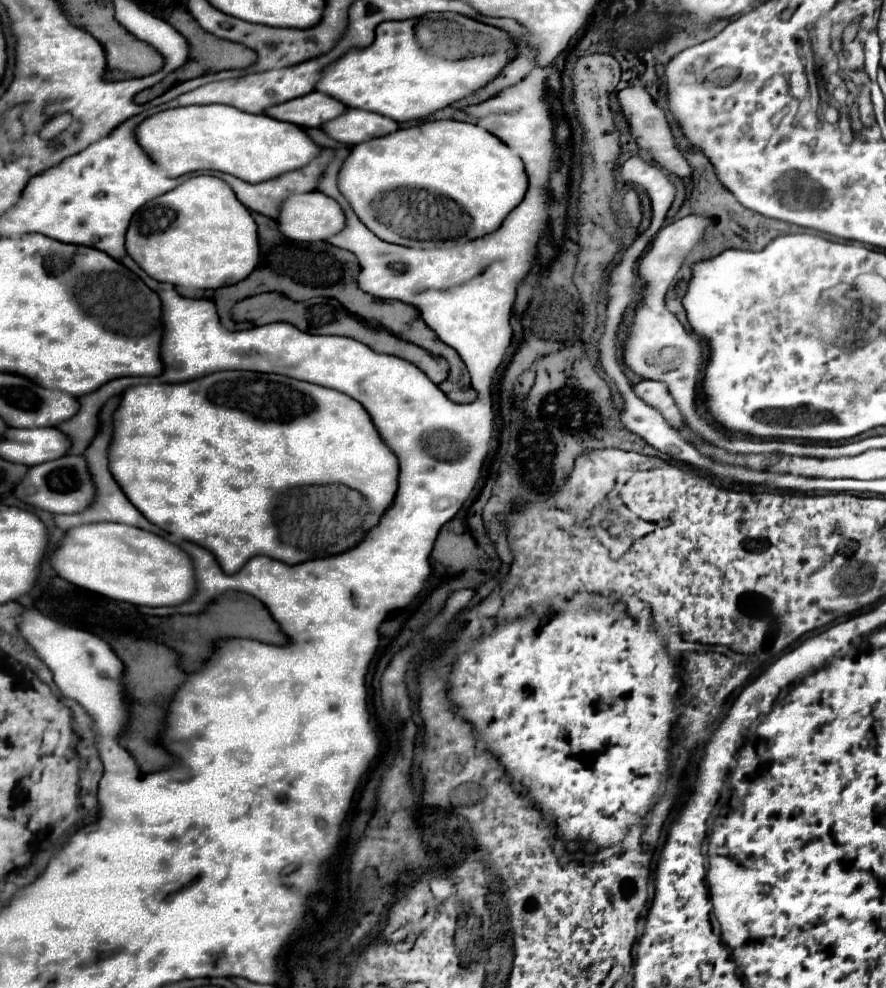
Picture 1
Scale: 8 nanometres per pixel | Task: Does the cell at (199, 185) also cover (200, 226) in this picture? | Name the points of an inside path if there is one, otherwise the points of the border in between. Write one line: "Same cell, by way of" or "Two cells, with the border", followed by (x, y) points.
Same cell, by way of (208, 208)

